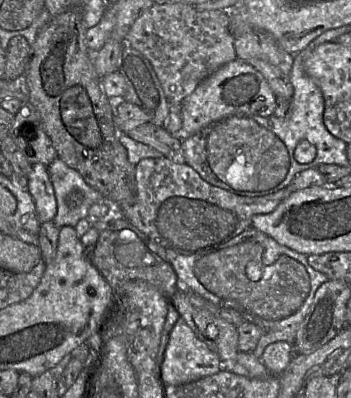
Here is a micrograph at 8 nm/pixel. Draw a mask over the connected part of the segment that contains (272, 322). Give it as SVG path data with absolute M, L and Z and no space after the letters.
M249 227L231 240L198 254L166 252L166 260L172 265L180 287L200 295L217 306L236 310L246 321L262 329L263 334L252 352L258 359L261 359L265 348L272 343L286 341L294 345L296 333L309 311L317 289L328 280L324 273L315 270L308 263L305 254L277 243L254 227Z

